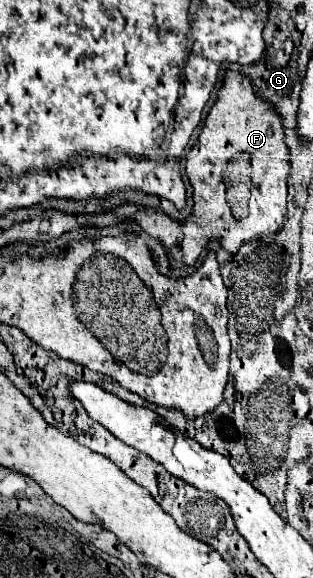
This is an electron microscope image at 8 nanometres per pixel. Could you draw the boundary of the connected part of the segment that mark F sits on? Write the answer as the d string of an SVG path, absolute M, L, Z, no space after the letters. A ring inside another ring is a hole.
M226 70L218 100L208 112L202 134L186 158L186 176L190 176L194 188L194 210L184 222L172 220L170 216L162 218L154 208L140 208L134 202L124 202L114 210L92 214L50 210L50 236L56 238L78 226L110 226L122 218L136 218L150 236L166 246L174 268L182 264L190 266L210 238L218 238L224 250L238 252L242 242L278 232L286 214L288 172L290 150L284 140L284 120L280 112L256 92L254 82L244 72ZM74 222L78 226L74 226Z

